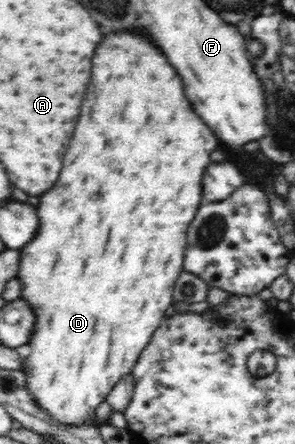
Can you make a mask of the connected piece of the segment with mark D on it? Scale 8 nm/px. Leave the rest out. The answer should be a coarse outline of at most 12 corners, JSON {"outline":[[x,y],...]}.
{"outline":[[109,33],[20,249],[27,391],[95,411],[174,303],[217,149]]}

